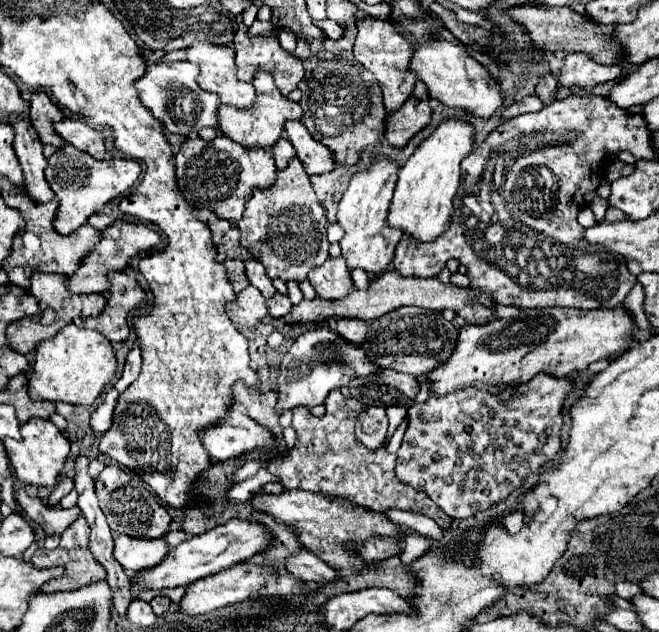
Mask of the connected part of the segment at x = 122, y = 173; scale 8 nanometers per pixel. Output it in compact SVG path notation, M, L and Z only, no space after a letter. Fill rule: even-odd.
M71 144L57 150L47 160L47 168L45 168L45 178L59 200L59 212L57 212L57 222L55 222L57 232L61 232L63 236L71 236L79 226L85 224L85 220L99 206L105 206L109 200L129 190L139 178L139 174L141 174L141 166L137 160L131 160L131 158L95 160L93 156L89 156L87 152Z

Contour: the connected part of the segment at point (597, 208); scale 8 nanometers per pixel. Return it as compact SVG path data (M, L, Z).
M590 192L585 195L587 205L594 213L597 223L604 222L604 217L609 207L607 200L601 198L596 192Z

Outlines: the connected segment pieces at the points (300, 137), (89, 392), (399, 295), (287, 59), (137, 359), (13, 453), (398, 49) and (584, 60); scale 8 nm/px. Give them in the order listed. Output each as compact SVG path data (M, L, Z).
M289 122L285 124L285 136L293 144L297 158L303 162L307 174L323 174L337 168L337 162L333 160L333 152L323 146L321 142L313 140L309 130L303 126L303 122Z
M67 324L55 338L37 346L33 374L29 378L29 396L33 400L51 400L67 404L93 404L105 384L117 372L117 358L111 342L97 330Z
M395 270L383 272L381 276L377 276L371 286L367 290L353 290L349 296L345 296L345 300L321 300L319 296L315 300L303 300L301 304L293 306L293 312L289 312L289 316L283 316L283 322L295 324L295 322L321 322L327 320L329 316L353 316L353 318L361 318L361 320L375 320L381 318L383 314L397 310L401 306L419 306L425 310L445 310L451 308L453 312L457 312L465 322L469 324L483 324L489 322L495 316L495 308L493 306L485 306L475 302L475 296L479 292L473 292L473 288L459 288L453 284L443 284L437 276L431 278L405 278Z
M241 26L237 36L233 38L233 44L235 44L235 52L237 52L237 76L241 80L251 82L257 72L271 72L275 78L275 84L283 96L293 92L297 88L297 84L303 80L301 60L291 56L289 52L285 52L275 36L253 36L253 38L249 38L245 28Z
M133 348L129 354L127 354L127 362L125 362L125 370L123 370L123 376L121 380L115 382L115 388L119 392L127 390L127 386L139 376L141 372L141 348Z
M33 418L27 424L21 426L21 440L3 440L7 458L15 470L15 476L25 484L35 486L47 486L53 488L57 484L57 478L61 474L61 468L67 462L69 456L69 440L61 434L61 430L51 422L43 418Z
M361 16L357 18L357 38L355 38L355 46L353 46L353 54L355 58L369 70L375 74L381 90L383 90L383 102L385 102L385 110L389 114L397 112L413 94L413 86L417 76L409 70L415 46L411 42L407 42L407 38L399 36L395 32L395 26L389 24L389 20L375 20L371 16Z
M573 52L565 58L559 74L559 86L595 86L619 78L621 66L603 66L589 58L585 52Z

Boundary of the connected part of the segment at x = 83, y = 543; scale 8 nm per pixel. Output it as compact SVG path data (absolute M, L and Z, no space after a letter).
M83 512L77 516L77 520L61 534L61 548L87 548L89 542L89 524L83 516Z

